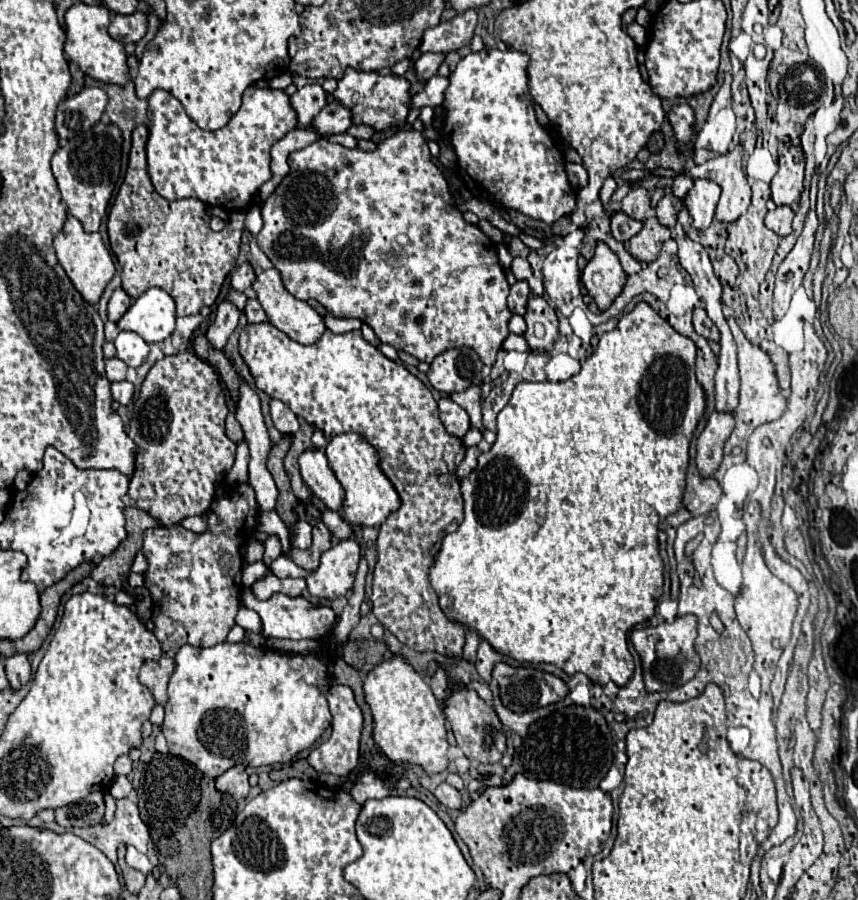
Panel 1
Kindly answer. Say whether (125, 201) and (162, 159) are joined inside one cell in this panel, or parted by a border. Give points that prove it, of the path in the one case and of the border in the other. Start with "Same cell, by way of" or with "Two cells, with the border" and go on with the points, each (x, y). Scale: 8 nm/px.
Two cells, with the border (148, 126), (148, 141), (146, 141), (147, 170), (154, 189), (162, 197), (168, 199), (168, 201), (196, 198), (203, 201), (208, 207)

